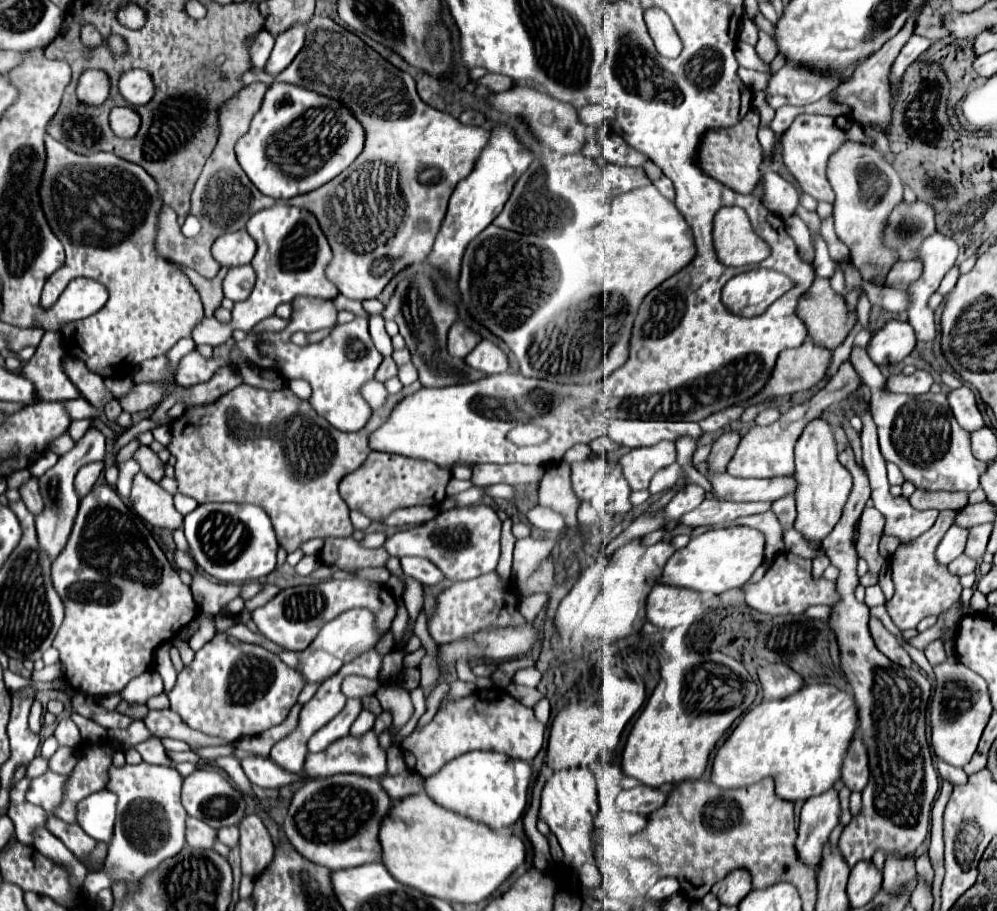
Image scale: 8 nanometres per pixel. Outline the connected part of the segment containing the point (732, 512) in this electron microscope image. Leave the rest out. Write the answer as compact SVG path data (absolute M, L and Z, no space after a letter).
M704 499L694 511L684 513L678 519L678 523L688 527L714 527L714 525L724 525L738 517L762 513L768 509L770 509L770 503L732 503L732 501Z

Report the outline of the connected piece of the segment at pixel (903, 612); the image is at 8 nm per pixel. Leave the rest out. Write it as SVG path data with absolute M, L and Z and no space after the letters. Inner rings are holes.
M940 511L938 521L930 529L930 533L924 533L922 537L918 537L918 541L914 541L914 545L910 545L910 549L896 549L896 553L890 557L896 593L886 603L886 609L888 609L888 615L892 617L894 625L900 631L916 629L916 625L928 615L940 617L960 599L962 587L960 587L958 577L954 577L946 567L942 567L934 561L934 549L940 543L940 539L944 537L944 533L948 531L948 527L952 525L954 513L956 511Z

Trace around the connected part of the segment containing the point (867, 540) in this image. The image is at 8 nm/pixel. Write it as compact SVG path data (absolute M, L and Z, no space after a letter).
M866 507L860 517L860 525L858 525L856 549L858 549L858 557L862 557L868 563L870 573L878 573L884 563L884 559L880 557L879 553L882 529L884 529L882 513L878 513L874 507L872 509Z

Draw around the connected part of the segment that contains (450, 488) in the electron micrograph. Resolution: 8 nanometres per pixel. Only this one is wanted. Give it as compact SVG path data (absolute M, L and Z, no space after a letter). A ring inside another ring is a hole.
M451 478L446 487L446 494L448 496L455 495L469 489L472 486L473 484L470 480L458 480Z

